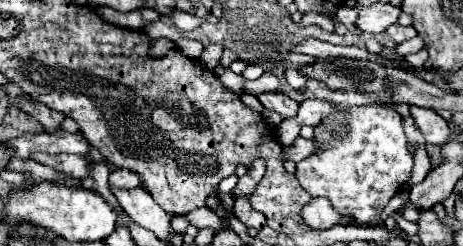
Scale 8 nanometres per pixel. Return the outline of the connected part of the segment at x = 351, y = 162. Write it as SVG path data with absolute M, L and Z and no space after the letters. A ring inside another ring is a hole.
M354 106L350 110L338 108L334 116L326 116L322 124L314 126L314 144L316 154L304 158L296 164L296 178L300 186L310 192L310 196L324 196L330 200L332 208L342 214L350 216L350 220L356 222L370 222L376 218L382 208L388 204L388 200L398 192L398 188L408 182L410 170L412 170L412 156L406 148L406 136L402 118L396 112L390 112L380 106Z

